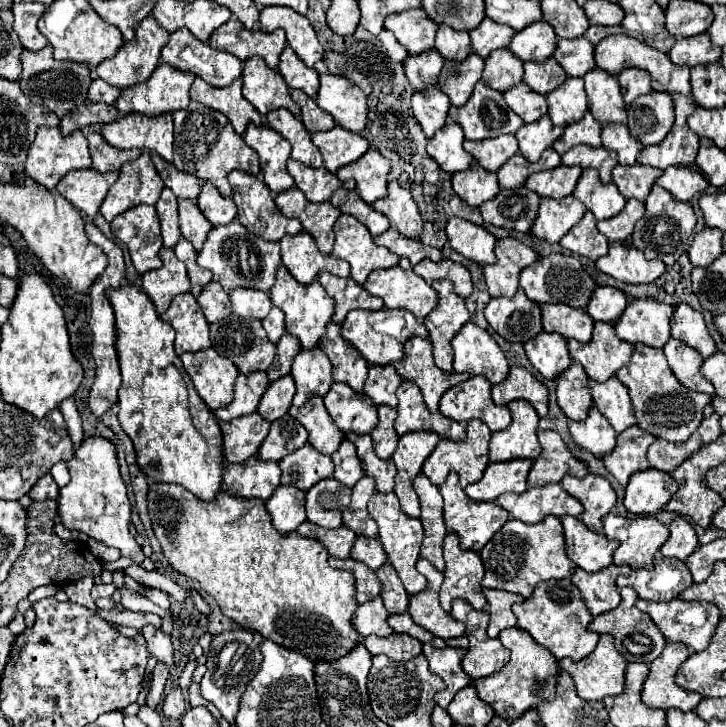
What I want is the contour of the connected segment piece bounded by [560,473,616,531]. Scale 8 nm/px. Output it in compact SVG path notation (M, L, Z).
M588 473L582 479L564 475L560 485L584 505L582 513L584 525L592 531L602 531L602 517L608 515L616 505L616 493L610 487L608 479L596 473Z

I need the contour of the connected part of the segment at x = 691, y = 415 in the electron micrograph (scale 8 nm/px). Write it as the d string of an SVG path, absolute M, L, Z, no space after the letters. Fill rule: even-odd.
M634 345L634 353L628 365L616 371L616 377L630 389L630 399L638 417L638 427L652 433L654 437L684 443L702 421L702 409L710 403L706 393L694 393L686 389L674 375L664 357L662 349L646 345Z

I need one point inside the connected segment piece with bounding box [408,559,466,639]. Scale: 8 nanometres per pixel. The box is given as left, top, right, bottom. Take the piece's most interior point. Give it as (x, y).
(425, 610)

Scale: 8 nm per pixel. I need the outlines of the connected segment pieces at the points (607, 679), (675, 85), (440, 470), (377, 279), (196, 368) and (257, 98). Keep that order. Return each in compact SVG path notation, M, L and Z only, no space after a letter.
M608 633L600 635L596 649L582 661L574 663L566 657L558 665L572 675L578 695L586 701L602 701L606 695L620 695L624 691L626 661L616 651L614 637Z
M612 35L612 37L606 37L604 41L600 41L594 47L594 59L596 59L596 65L600 69L604 69L604 71L608 71L612 75L618 75L626 67L646 69L652 75L652 89L654 91L680 93L680 95L692 99L692 91L690 91L690 69L688 69L688 65L684 65L684 67L674 65L666 53L662 53L658 49L652 49L652 47L640 43L638 39L630 37L630 35Z
M472 419L466 425L466 439L464 441L448 441L448 439L440 439L436 449L430 453L430 457L424 461L422 473L434 483L434 485L442 485L444 477L448 477L448 473L454 469L460 475L460 483L466 487L468 483L476 483L480 481L486 465L488 465L488 443L490 443L490 429L478 421Z
M400 259L396 267L370 273L364 289L370 295L380 297L388 309L408 309L420 321L438 303L438 293L412 271L408 259Z
M210 347L196 353L184 353L182 363L194 381L196 393L212 411L232 401L234 379L238 375L238 369L232 361L220 357Z
M250 57L244 61L242 67L242 79L244 79L244 97L260 111L262 115L286 107L296 117L300 117L300 107L290 99L290 89L282 75L274 69L270 69L262 57Z

